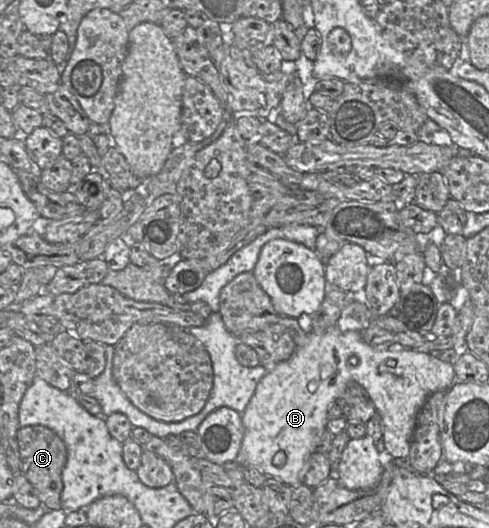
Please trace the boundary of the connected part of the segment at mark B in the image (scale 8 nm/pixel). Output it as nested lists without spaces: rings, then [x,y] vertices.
[[[336,325],[322,333],[310,330],[305,332],[293,355],[267,371],[258,382],[250,402],[241,414],[244,435],[236,462],[252,465],[266,476],[274,477],[290,487],[299,486],[305,464],[315,452],[326,429],[329,407],[352,381],[364,388],[382,419],[383,442],[390,459],[407,460],[421,408],[431,394],[448,391],[454,379],[453,364],[430,353],[405,348],[400,344],[377,348],[364,342],[360,331],[342,332]]]

